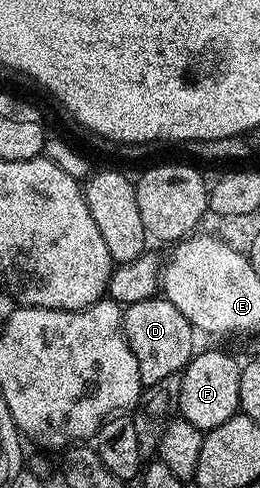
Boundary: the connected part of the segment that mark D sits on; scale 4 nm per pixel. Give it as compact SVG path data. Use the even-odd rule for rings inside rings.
M164 296L136 300L136 304L125 307L122 311L122 331L132 348L132 356L136 356L143 387L154 385L166 376L185 370L196 353L194 327L186 319L184 312L180 312L180 308L176 308L176 304L172 304Z

